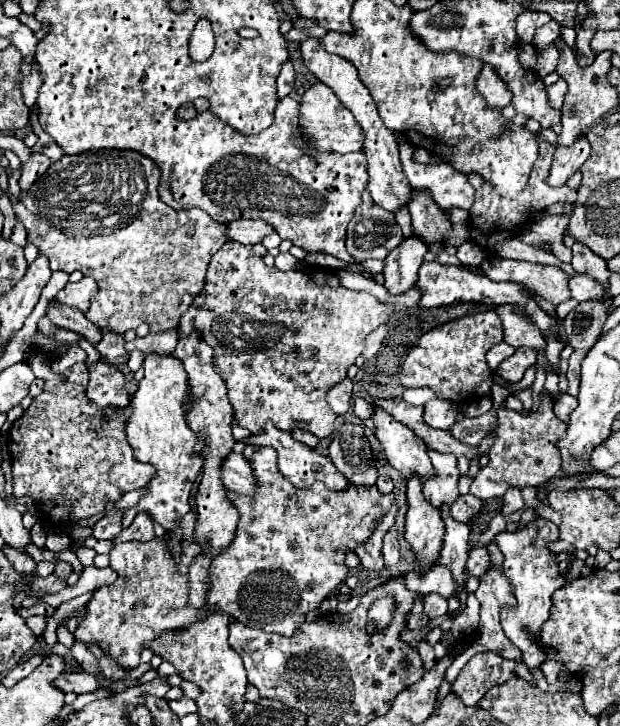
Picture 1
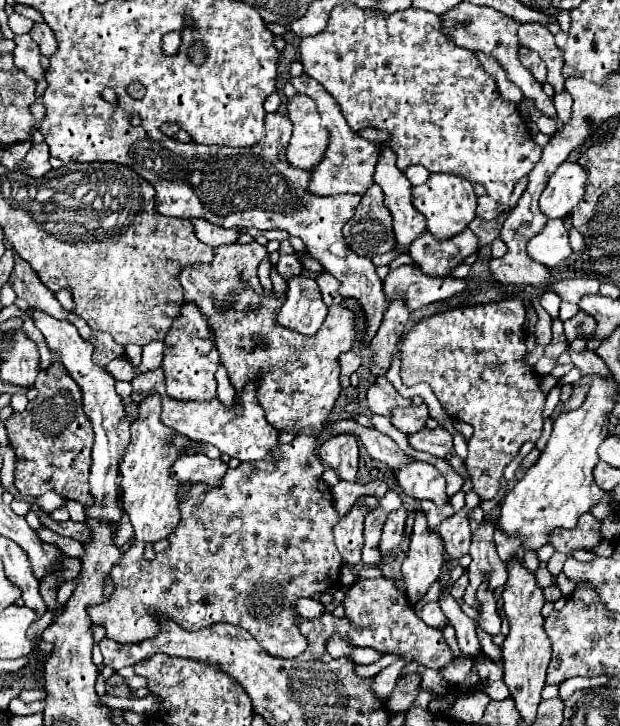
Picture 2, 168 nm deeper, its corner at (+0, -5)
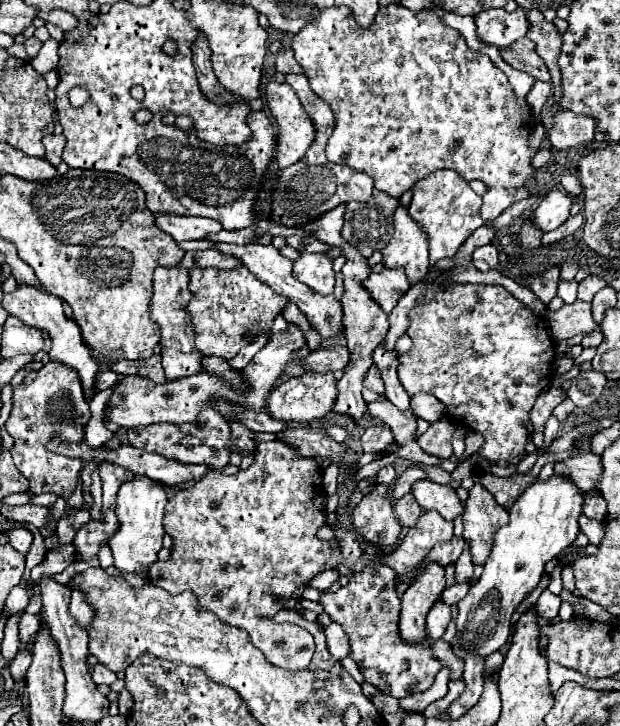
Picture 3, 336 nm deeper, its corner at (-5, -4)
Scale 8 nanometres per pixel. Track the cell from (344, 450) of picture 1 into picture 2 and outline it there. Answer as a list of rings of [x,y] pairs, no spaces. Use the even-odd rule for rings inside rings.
[[[337,435],[325,439],[317,449],[319,459],[335,469],[339,479],[355,481],[357,475],[357,461],[359,461],[359,445],[355,435]]]

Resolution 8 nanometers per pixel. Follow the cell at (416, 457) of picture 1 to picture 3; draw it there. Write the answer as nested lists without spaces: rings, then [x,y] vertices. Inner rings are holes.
[[[420,480],[412,484],[412,494],[422,510],[436,510],[446,520],[454,520],[464,512],[464,504],[456,496],[456,490],[446,484],[436,484],[430,480]]]

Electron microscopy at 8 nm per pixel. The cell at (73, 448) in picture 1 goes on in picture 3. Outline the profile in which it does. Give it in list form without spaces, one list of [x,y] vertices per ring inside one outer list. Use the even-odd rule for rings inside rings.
[[[48,362],[42,366],[34,382],[20,384],[14,390],[12,412],[6,420],[6,430],[14,438],[12,458],[20,474],[30,482],[30,494],[54,492],[56,496],[70,498],[78,484],[78,474],[82,470],[82,462],[76,458],[64,458],[62,454],[52,454],[44,450],[44,442],[52,438],[52,434],[60,434],[60,438],[68,438],[68,442],[82,442],[84,428],[90,420],[90,408],[82,392],[82,384],[78,374],[60,362]]]

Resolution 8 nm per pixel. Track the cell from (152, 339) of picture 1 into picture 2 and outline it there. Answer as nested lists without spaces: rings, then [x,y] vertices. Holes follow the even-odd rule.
[[[127,357],[111,361],[105,369],[109,375],[113,375],[115,381],[131,381],[135,377],[135,365]]]

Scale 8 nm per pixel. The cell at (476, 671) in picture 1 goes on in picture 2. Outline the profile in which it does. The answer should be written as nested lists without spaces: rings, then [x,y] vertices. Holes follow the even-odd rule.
[[[453,659],[449,665],[445,665],[445,667],[441,669],[441,675],[443,675],[451,685],[459,687],[459,685],[465,681],[465,677],[469,675],[471,667],[473,667],[473,661],[471,661],[471,659]]]

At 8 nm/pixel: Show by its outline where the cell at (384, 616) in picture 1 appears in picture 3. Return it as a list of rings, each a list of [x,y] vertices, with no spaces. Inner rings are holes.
[[[366,566],[338,592],[324,592],[320,604],[324,606],[324,612],[348,634],[352,650],[350,656],[360,666],[366,682],[394,698],[404,698],[432,686],[444,664],[436,662],[430,638],[424,638],[420,646],[412,646],[398,636],[400,594],[396,594],[396,572],[390,566]]]

